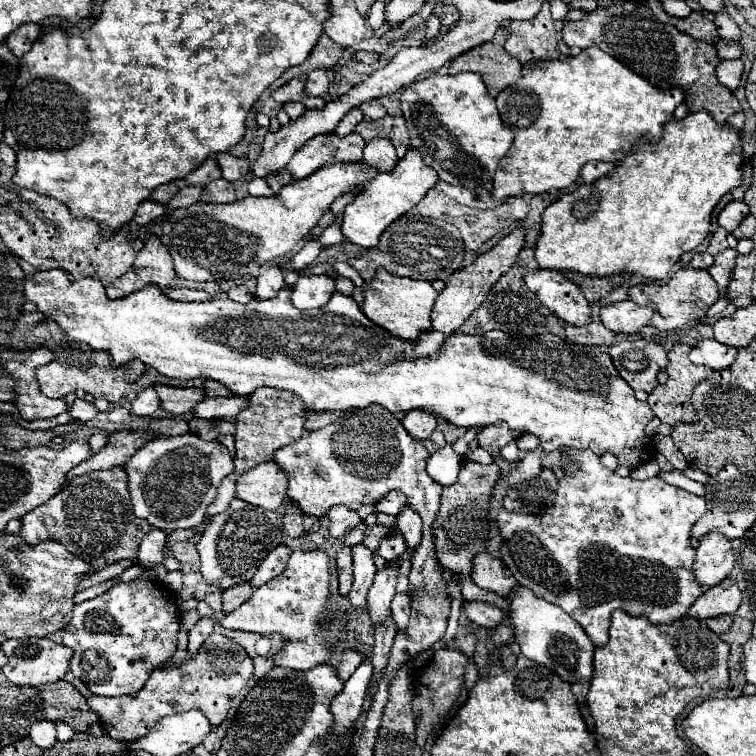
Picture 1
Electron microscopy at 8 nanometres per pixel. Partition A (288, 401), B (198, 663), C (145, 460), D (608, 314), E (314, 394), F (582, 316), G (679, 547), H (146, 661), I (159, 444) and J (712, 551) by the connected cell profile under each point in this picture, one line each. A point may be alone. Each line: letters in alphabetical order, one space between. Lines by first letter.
A
B
C I
D
E
F
G
H
J

